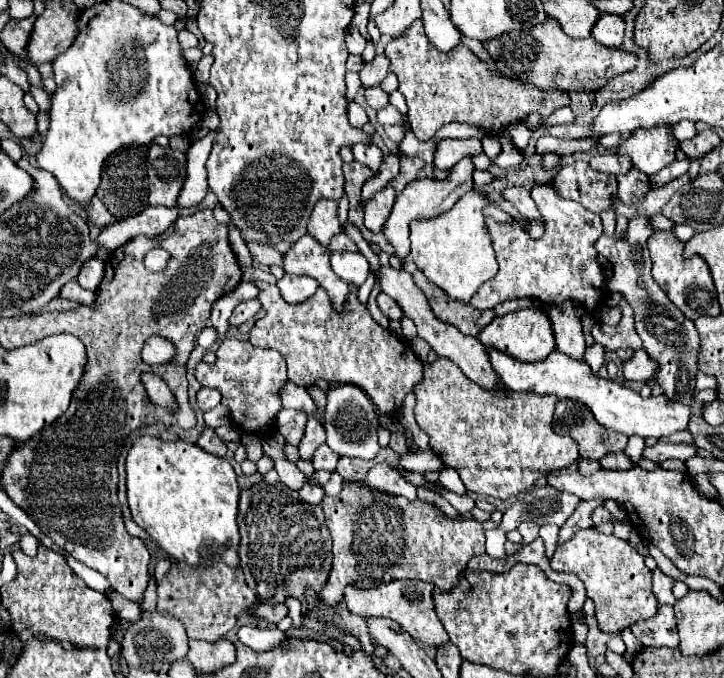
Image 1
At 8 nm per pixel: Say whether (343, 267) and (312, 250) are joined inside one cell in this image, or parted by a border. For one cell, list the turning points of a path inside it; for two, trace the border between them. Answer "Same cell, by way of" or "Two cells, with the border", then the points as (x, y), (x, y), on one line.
Two cells, with the border (331, 252), (329, 260), (333, 272), (342, 281), (348, 282), (349, 284)

